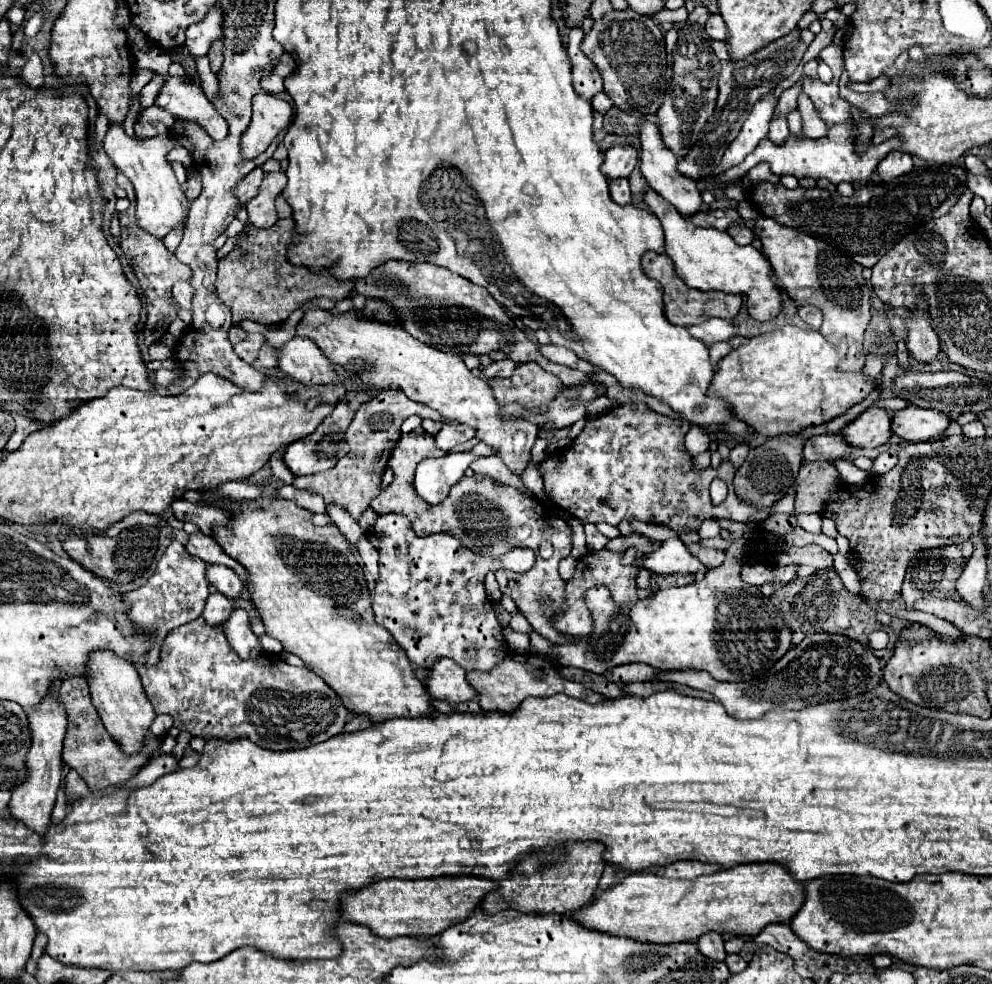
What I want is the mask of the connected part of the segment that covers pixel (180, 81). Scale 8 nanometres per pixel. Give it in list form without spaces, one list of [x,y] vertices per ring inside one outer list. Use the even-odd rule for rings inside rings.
[[[165,75],[165,85],[155,97],[155,105],[177,119],[199,123],[215,141],[227,137],[227,121],[219,115],[213,103],[207,101],[201,85],[193,83],[189,77]]]

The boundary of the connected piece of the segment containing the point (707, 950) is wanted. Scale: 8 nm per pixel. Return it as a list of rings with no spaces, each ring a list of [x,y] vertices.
[[[709,931],[709,933],[705,933],[697,939],[697,945],[703,951],[703,955],[709,957],[709,959],[715,959],[715,961],[723,961],[725,955],[727,955],[723,943],[725,943],[723,935],[717,933],[717,931]]]

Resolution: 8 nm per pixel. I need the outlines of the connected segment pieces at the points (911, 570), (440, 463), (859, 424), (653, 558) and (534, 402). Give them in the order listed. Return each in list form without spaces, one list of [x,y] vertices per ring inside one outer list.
[[[965,541],[959,545],[939,547],[939,549],[923,549],[919,551],[907,565],[907,575],[903,581],[903,601],[907,605],[907,611],[913,611],[913,605],[917,599],[923,597],[947,597],[953,601],[961,601],[961,595],[955,589],[955,583],[959,575],[963,573],[969,557],[973,553],[973,543]]]
[[[477,443],[465,453],[445,453],[439,459],[423,459],[417,465],[413,483],[417,495],[429,505],[441,503],[449,495],[451,487],[463,477],[469,463],[481,455],[493,455],[493,449]]]
[[[869,407],[843,429],[843,437],[853,447],[879,447],[893,435],[891,413],[881,407]]]
[[[667,539],[657,551],[645,555],[641,567],[651,573],[697,573],[707,569],[697,557],[687,551],[681,539]]]
[[[521,363],[509,379],[491,379],[489,383],[501,405],[519,403],[525,409],[547,407],[563,391],[563,383],[537,363]]]

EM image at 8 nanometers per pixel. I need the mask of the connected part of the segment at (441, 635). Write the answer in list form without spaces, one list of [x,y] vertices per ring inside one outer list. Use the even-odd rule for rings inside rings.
[[[393,513],[381,515],[377,519],[373,529],[369,531],[369,541],[379,551],[379,581],[375,585],[373,597],[375,621],[393,635],[393,639],[405,649],[411,663],[423,669],[431,669],[435,661],[447,657],[465,667],[467,671],[491,671],[509,655],[503,627],[497,621],[491,601],[487,599],[483,579],[493,569],[511,569],[515,573],[529,571],[535,565],[535,553],[531,549],[511,549],[509,553],[499,557],[479,555],[463,547],[453,535],[447,533],[417,537],[409,527],[409,521]]]

